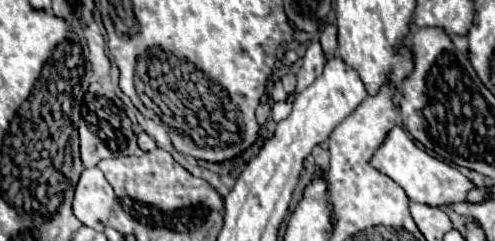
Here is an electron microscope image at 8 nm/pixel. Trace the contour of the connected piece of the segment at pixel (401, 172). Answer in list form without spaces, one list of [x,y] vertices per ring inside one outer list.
[[[397,124],[389,130],[383,144],[375,150],[369,164],[375,170],[379,170],[381,174],[395,180],[405,190],[409,200],[421,202],[427,206],[443,208],[451,202],[465,202],[465,190],[469,190],[469,186],[473,186],[473,182],[469,178],[465,178],[457,168],[451,168],[449,164],[429,156],[425,150],[419,150],[419,146],[411,138],[411,134]]]

